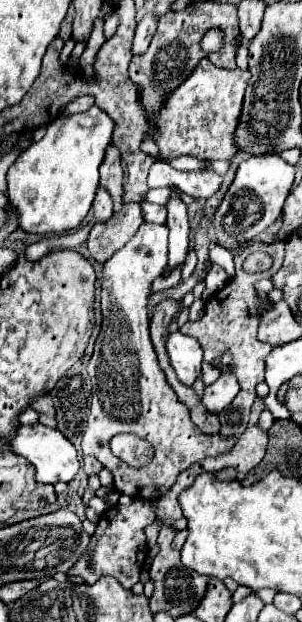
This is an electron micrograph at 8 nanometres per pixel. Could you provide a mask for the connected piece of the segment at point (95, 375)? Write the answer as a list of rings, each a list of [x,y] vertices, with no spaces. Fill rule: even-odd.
[[[144,223],[144,227],[140,227],[136,231],[136,235],[104,263],[102,287],[100,287],[102,327],[100,327],[100,335],[94,345],[94,355],[88,363],[88,375],[92,379],[92,407],[90,407],[88,425],[86,425],[86,431],[82,437],[82,453],[96,457],[114,475],[112,487],[118,493],[148,499],[148,501],[162,497],[174,485],[176,477],[190,465],[194,465],[206,457],[218,457],[222,453],[228,453],[234,447],[232,439],[224,439],[220,435],[206,435],[192,423],[192,419],[188,415],[188,407],[184,407],[184,403],[180,403],[176,399],[176,393],[166,383],[166,375],[158,365],[156,351],[152,347],[150,331],[148,331],[148,327],[150,327],[148,299],[152,295],[152,289],[150,289],[152,281],[158,275],[162,275],[166,261],[168,261],[168,229],[166,229],[166,225],[150,227],[148,223]],[[118,433],[134,433],[134,435],[150,441],[156,457],[140,469],[126,465],[110,451],[110,445],[108,445],[110,439]]]

